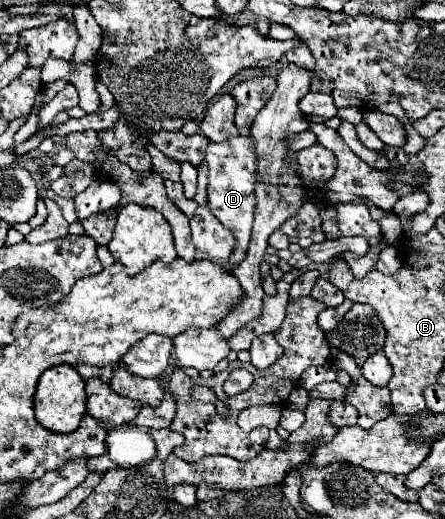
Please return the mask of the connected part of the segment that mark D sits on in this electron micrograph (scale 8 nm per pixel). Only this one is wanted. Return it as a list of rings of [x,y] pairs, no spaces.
[[[232,137],[222,143],[208,143],[206,147],[208,163],[208,203],[212,213],[234,233],[236,249],[230,257],[230,265],[238,265],[248,249],[252,231],[252,211],[254,211],[254,181],[256,181],[256,153],[250,137]]]

